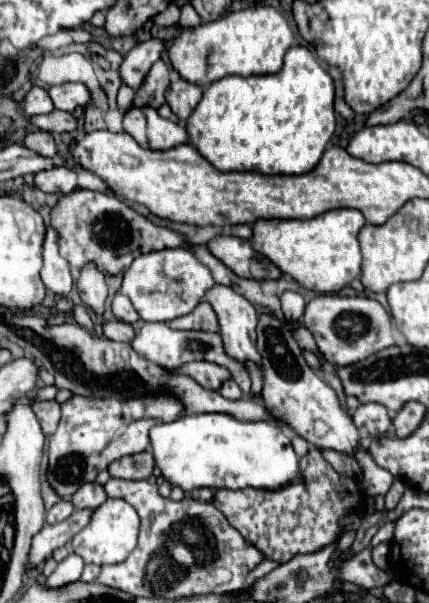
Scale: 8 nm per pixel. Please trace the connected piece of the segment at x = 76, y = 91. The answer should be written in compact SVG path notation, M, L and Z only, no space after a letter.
M66 82L66 84L52 86L48 90L48 94L50 94L54 106L58 110L66 110L66 112L74 112L74 108L88 106L88 102L90 102L90 92L80 82Z

